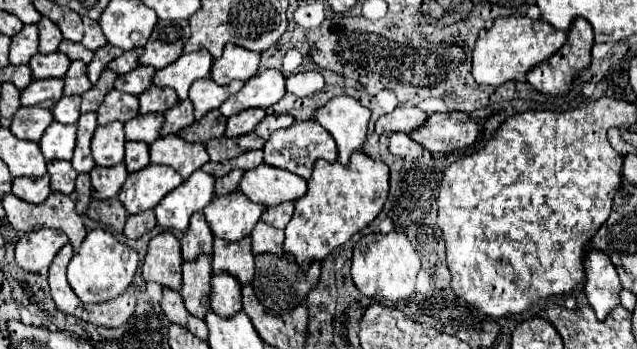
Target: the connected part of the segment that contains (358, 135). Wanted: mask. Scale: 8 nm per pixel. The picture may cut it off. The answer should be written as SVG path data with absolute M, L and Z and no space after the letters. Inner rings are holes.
M351 96L331 98L317 110L317 122L333 136L339 148L339 164L347 166L351 152L363 150L371 110Z

